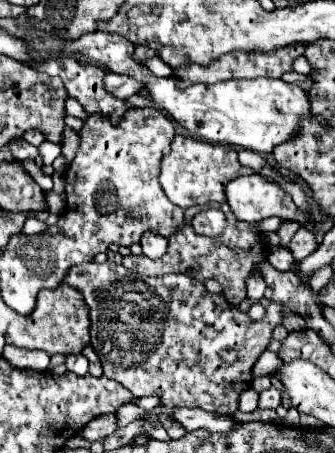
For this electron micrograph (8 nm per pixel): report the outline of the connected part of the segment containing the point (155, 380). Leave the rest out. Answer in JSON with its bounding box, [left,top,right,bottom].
[65,262,283,418]

